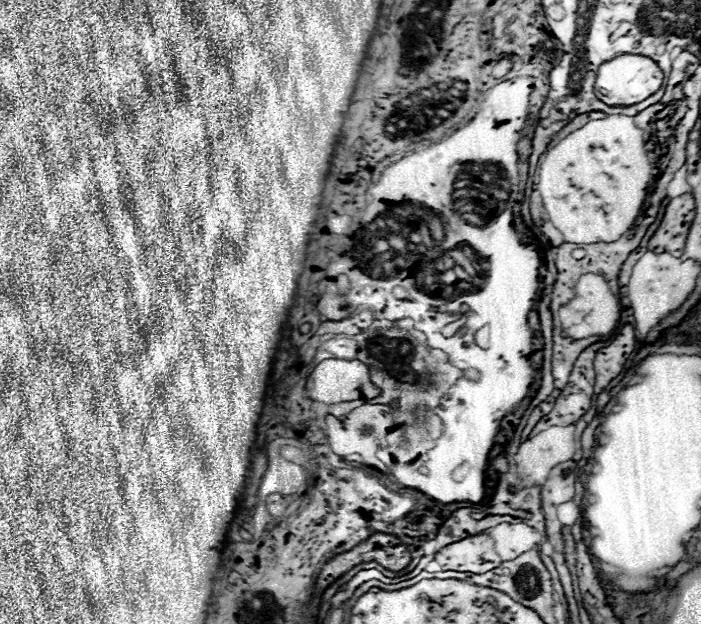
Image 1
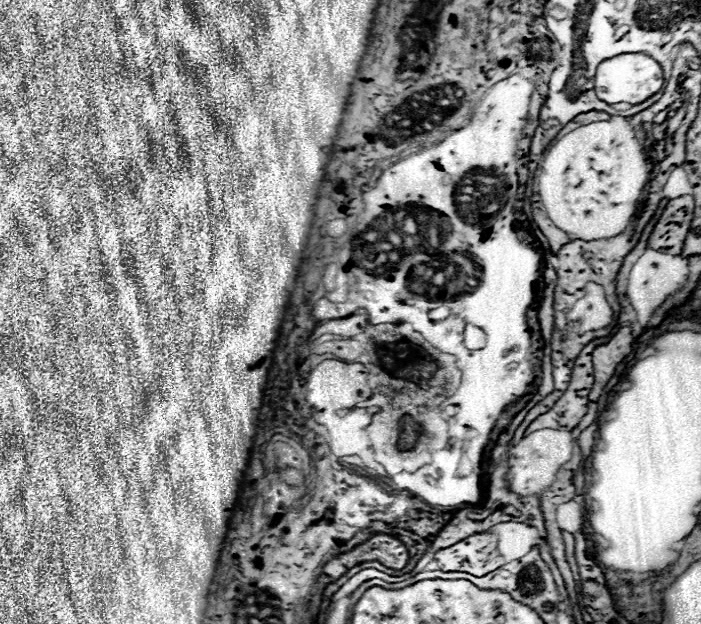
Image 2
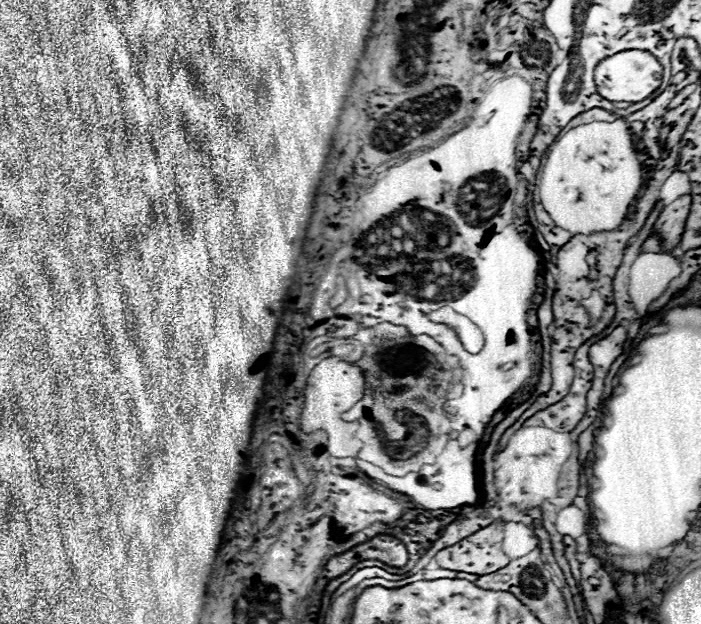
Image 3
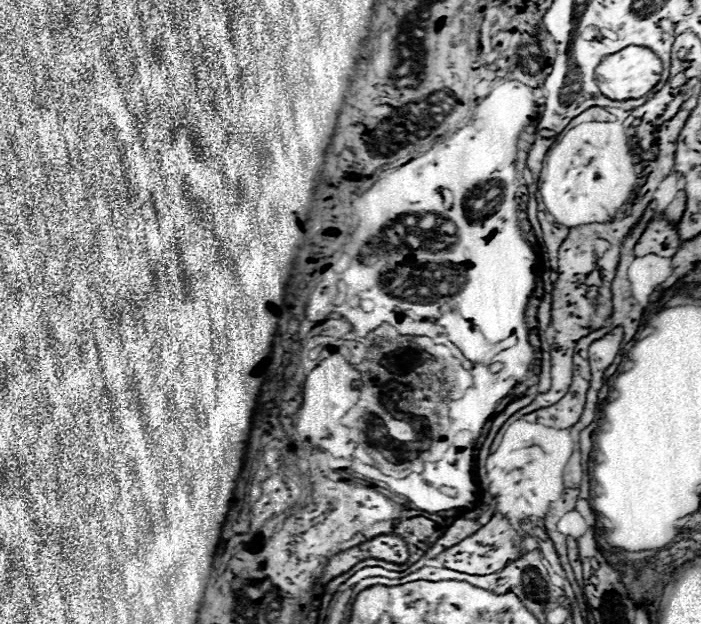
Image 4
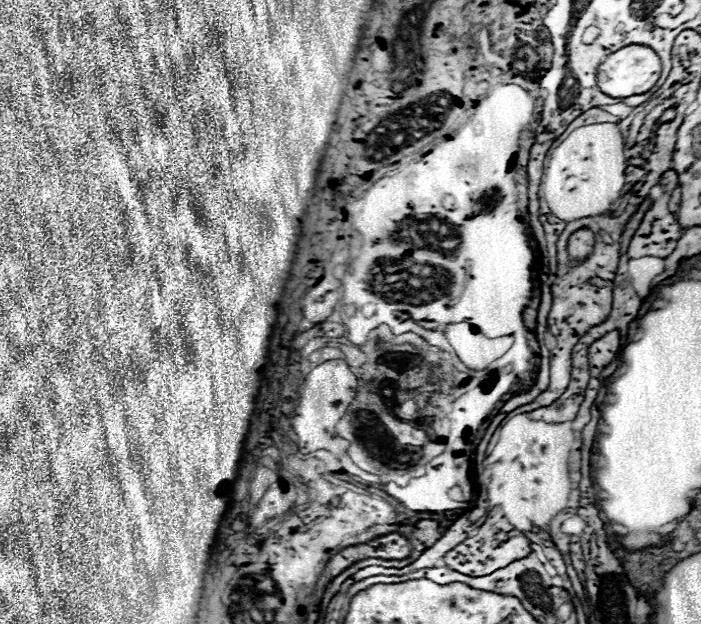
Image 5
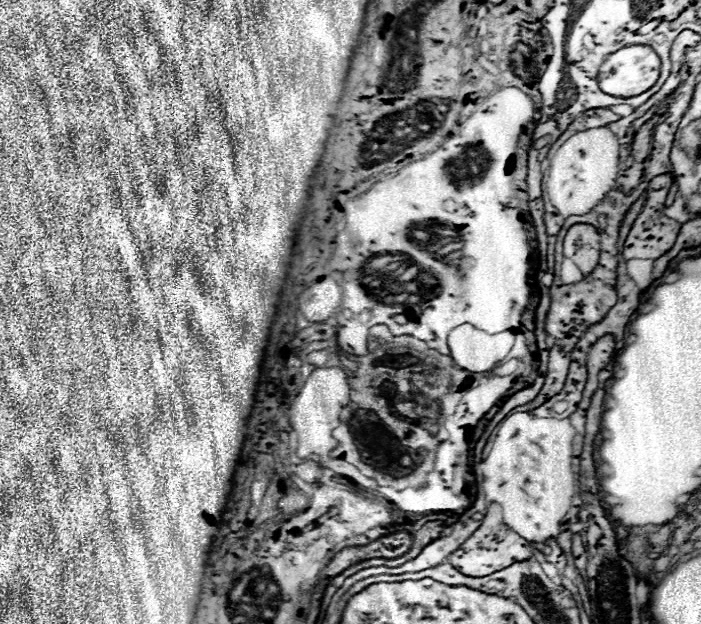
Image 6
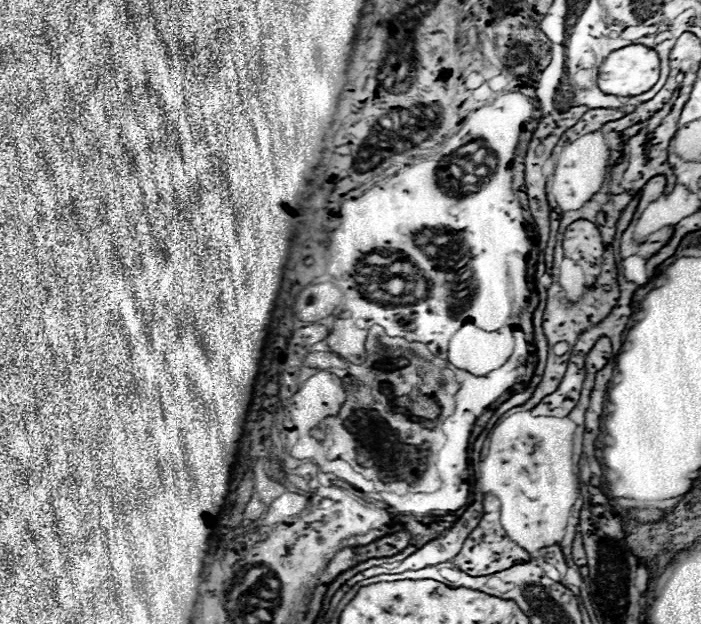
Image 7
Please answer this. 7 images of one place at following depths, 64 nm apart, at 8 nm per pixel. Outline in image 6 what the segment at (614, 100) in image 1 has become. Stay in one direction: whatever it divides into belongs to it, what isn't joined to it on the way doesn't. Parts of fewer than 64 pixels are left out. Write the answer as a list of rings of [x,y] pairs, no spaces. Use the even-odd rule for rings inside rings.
[[[632,44],[612,52],[600,66],[598,84],[600,90],[630,98],[646,92],[656,84],[660,76],[660,58],[650,46]]]

